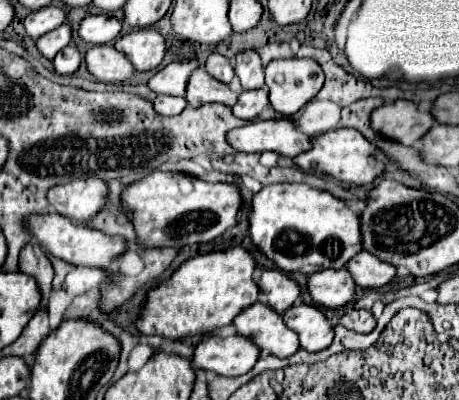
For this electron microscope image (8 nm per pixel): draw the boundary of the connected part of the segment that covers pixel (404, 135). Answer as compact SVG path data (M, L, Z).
M396 100L372 112L372 128L406 146L418 146L434 124L436 118L432 118L428 110L422 112L418 104L410 100Z

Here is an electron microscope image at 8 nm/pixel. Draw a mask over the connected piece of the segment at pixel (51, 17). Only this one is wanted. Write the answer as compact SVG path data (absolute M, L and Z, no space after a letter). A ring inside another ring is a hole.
M46 6L44 10L34 10L26 16L24 28L32 38L40 38L42 34L46 34L46 32L54 30L56 26L60 26L64 20L66 20L64 8Z

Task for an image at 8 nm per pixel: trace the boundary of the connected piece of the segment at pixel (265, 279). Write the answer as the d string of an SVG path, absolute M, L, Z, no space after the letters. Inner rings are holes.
M264 270L258 278L262 298L280 314L300 298L300 284L280 270Z

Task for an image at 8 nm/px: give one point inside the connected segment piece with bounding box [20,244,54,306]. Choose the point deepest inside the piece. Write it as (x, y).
(33, 261)

